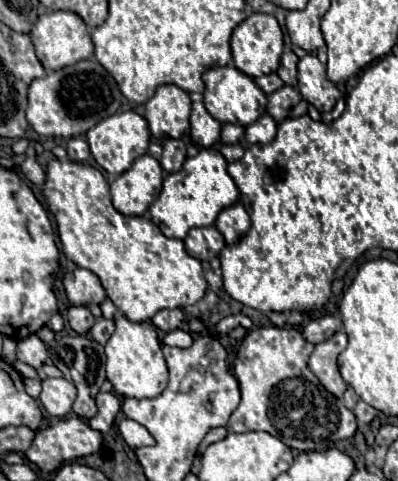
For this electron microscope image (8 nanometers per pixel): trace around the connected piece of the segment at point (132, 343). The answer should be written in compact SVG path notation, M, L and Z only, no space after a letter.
M116 312L114 316L116 330L106 344L106 376L114 386L118 396L132 398L152 398L158 396L168 382L168 368L162 356L160 340L156 328L150 322L130 322Z

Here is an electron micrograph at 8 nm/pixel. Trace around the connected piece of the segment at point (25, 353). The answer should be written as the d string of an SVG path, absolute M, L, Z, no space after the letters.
M32 334L18 340L18 360L30 364L32 368L40 368L48 360L48 348L36 334Z

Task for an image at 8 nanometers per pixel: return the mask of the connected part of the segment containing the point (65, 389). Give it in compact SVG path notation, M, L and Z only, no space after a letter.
M46 378L42 382L40 402L52 416L66 416L76 398L76 388L64 378Z

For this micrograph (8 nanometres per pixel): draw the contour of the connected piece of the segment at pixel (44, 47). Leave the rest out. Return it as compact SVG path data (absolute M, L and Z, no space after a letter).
M48 12L38 18L30 32L32 44L36 48L36 56L46 70L62 70L64 66L72 66L80 60L90 60L94 56L94 46L88 34L88 26L74 12Z

